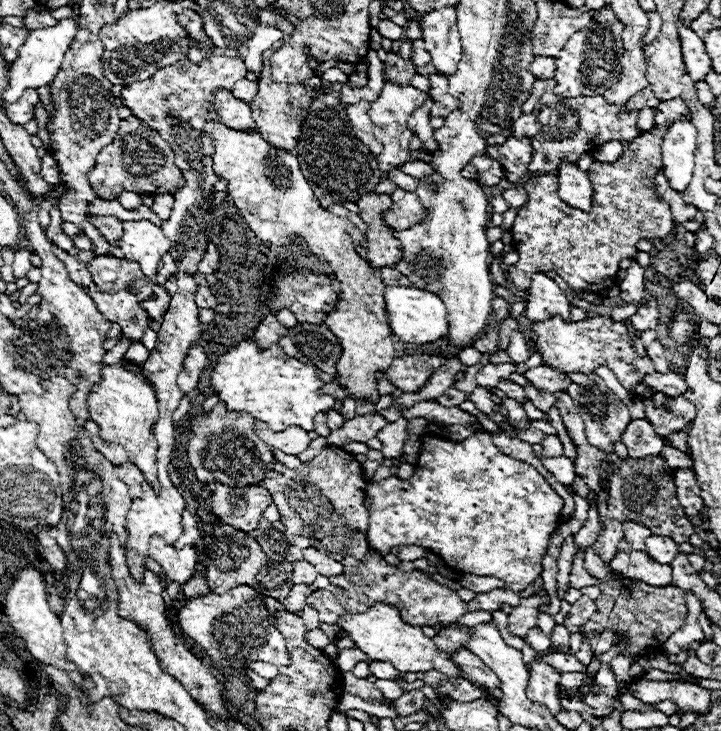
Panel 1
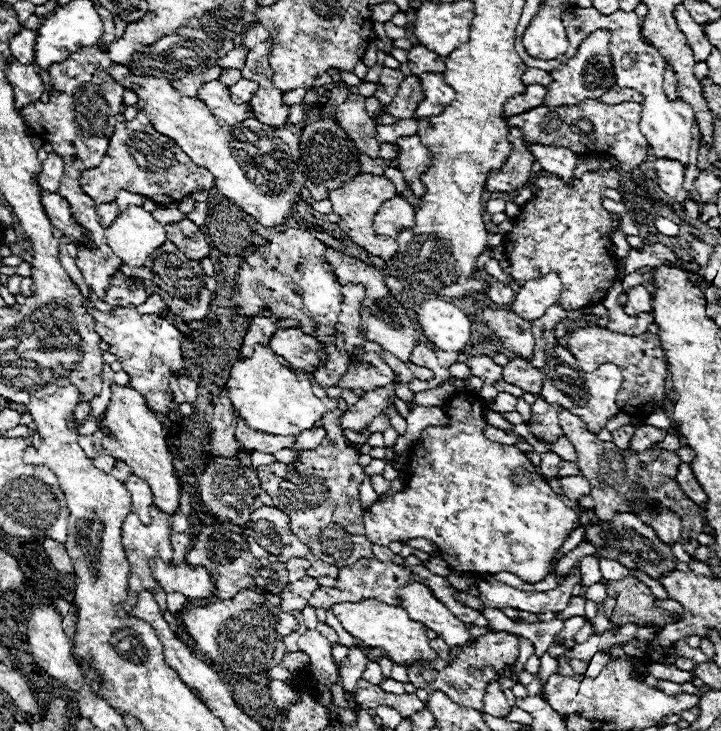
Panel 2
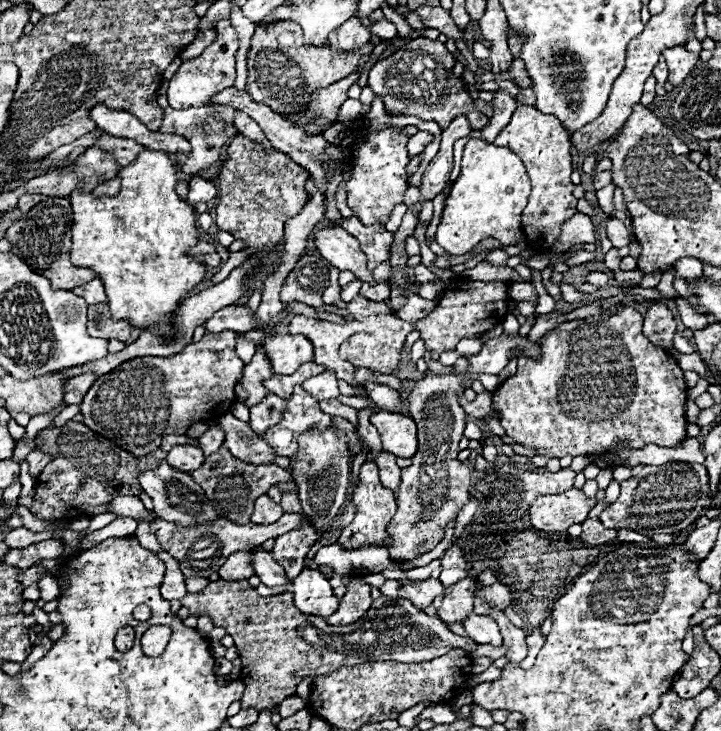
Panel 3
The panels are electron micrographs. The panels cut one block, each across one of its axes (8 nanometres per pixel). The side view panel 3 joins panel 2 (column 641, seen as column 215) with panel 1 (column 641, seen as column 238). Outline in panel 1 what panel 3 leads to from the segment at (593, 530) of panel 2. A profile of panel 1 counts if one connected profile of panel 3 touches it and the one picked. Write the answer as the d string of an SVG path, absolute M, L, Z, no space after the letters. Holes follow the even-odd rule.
M626 522L624 524L624 538L622 538L618 550L626 550L626 552L642 550L644 552L646 550L644 540L648 536L652 536L652 532L646 526L642 526L640 522Z

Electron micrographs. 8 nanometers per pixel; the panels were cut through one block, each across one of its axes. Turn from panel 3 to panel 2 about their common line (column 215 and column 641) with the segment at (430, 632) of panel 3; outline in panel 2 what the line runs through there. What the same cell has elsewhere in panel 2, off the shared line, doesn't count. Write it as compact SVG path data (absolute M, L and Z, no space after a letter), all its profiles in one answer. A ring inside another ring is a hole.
M636 578L622 580L622 590L616 598L616 608L612 610L610 620L618 626L636 622L654 630L662 630L666 624L672 624L670 612L656 608L650 588Z

